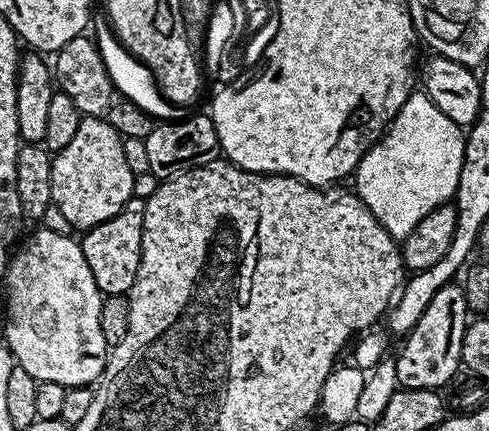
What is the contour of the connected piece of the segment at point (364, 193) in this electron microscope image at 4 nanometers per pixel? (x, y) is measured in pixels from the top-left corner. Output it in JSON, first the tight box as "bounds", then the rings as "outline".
{"bounds":[355,90,465,240],"outline":[[[417,90],[403,102],[383,138],[357,163],[355,191],[394,240],[406,240],[431,210],[456,197],[465,138],[463,128],[450,123],[431,98]]]}

